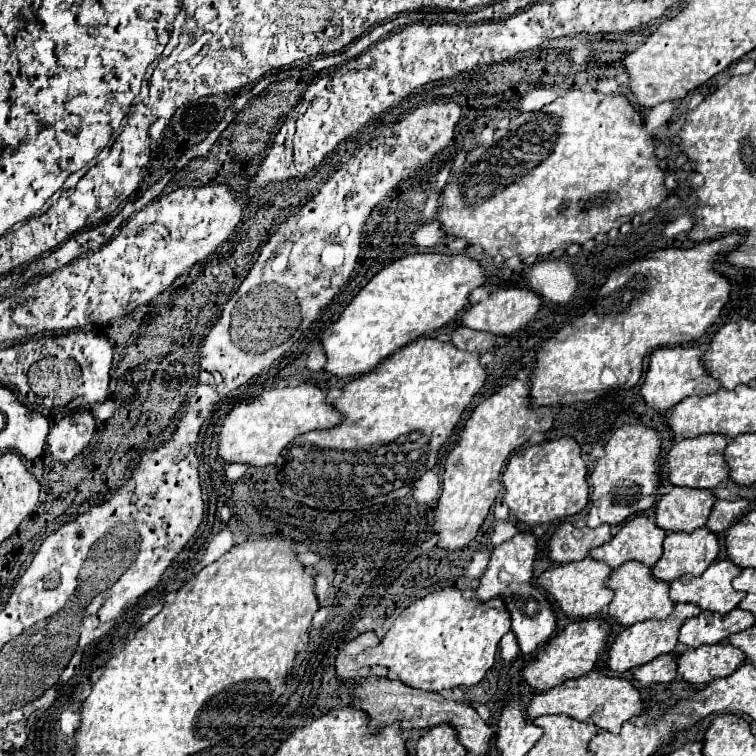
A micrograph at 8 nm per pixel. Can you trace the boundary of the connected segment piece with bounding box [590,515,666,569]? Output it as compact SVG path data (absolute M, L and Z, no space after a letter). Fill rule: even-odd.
M636 515L626 521L608 543L590 549L590 557L604 561L612 569L626 561L640 561L652 567L660 559L664 537L666 531L660 531L654 521L646 515Z

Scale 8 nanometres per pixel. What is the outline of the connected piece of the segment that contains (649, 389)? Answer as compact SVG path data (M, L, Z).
M676 345L676 347L660 347L652 351L648 361L648 371L644 377L644 385L640 389L644 401L664 413L672 409L676 403L680 403L688 395L710 395L720 389L720 381L708 375L708 371L702 365L702 351L698 347L690 345Z

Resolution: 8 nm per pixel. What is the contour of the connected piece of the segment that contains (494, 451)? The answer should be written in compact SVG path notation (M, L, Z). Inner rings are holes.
M512 381L498 393L482 401L464 429L458 441L446 455L442 495L438 497L432 531L438 535L438 547L446 551L456 551L468 545L480 525L484 523L496 495L500 493L500 475L510 453L524 445L532 433L548 431L552 427L552 407L540 407L532 411L530 405L530 381Z

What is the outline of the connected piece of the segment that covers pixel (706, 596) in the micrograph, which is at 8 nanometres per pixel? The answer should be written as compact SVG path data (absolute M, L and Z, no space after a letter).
M716 561L700 577L688 575L672 581L670 599L674 603L698 605L704 611L728 613L744 599L744 593L732 587L732 579L738 577L740 571L732 561Z

